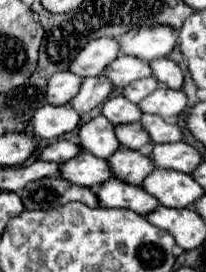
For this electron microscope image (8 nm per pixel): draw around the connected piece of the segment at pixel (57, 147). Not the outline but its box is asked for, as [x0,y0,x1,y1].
[37,140,79,164]

